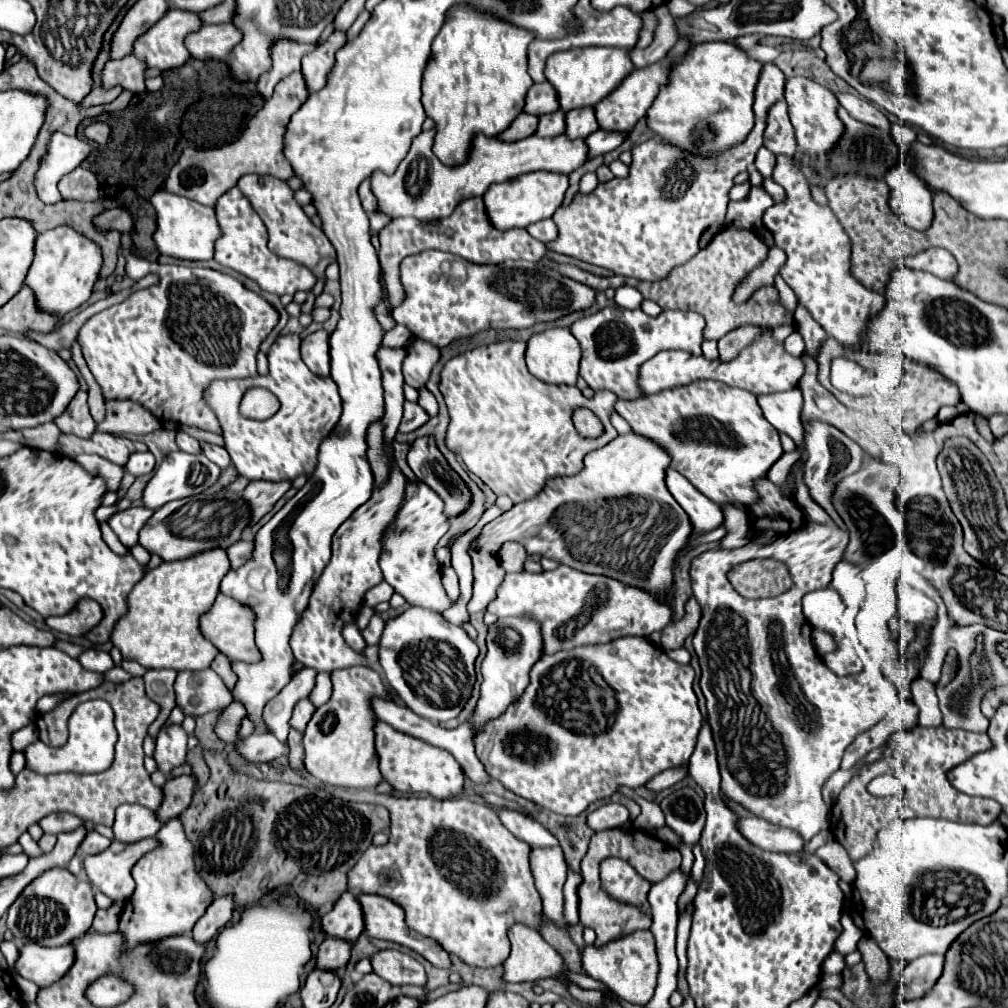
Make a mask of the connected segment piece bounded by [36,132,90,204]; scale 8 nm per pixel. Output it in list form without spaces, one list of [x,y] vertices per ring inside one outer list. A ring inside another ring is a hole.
[[[54,132],[46,144],[46,154],[40,160],[40,166],[36,170],[36,194],[40,196],[40,200],[44,200],[44,204],[58,204],[62,200],[56,184],[58,180],[72,172],[76,166],[80,166],[80,162],[90,154],[90,146],[82,140],[78,140],[76,136],[68,136],[64,132]]]

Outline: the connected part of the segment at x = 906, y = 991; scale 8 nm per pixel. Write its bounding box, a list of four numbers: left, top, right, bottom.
[898,954,944,1000]

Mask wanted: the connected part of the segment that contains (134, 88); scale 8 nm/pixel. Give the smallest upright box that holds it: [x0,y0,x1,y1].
[100,54,146,92]

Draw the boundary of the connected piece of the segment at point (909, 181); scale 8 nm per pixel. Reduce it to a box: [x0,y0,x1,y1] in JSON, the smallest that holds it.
[884,148,932,230]

